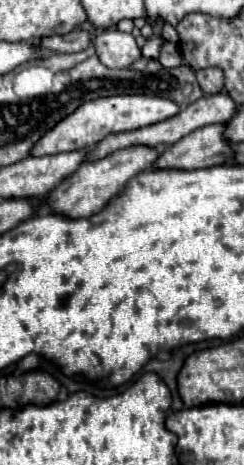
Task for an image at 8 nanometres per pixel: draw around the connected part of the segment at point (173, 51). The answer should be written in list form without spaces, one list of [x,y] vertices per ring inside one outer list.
[[[165,43],[163,49],[161,49],[161,55],[159,55],[159,61],[163,67],[179,67],[183,63],[181,55],[179,55],[179,49],[175,43]]]

